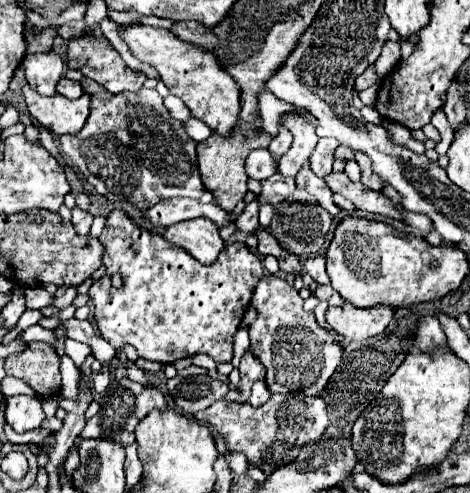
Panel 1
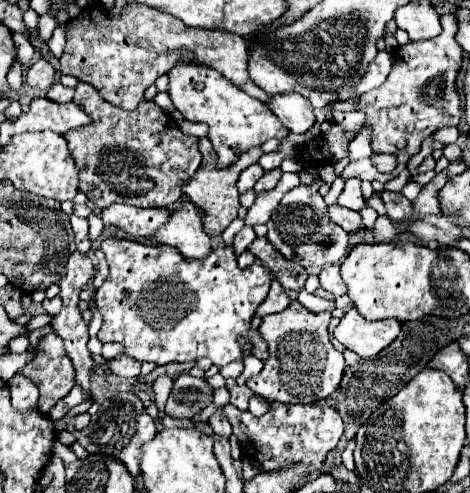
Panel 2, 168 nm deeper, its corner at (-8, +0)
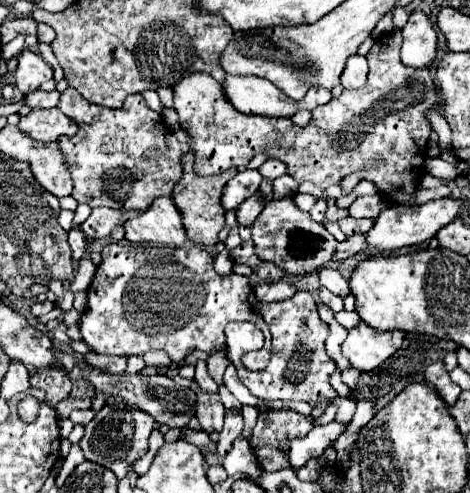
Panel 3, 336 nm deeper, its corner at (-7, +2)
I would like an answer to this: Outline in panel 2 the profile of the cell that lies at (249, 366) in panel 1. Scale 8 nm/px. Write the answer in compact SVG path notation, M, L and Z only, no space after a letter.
M234 386L230 388L230 404L236 406L238 410L248 410L248 400L252 398L254 394L250 392L250 388L244 386Z

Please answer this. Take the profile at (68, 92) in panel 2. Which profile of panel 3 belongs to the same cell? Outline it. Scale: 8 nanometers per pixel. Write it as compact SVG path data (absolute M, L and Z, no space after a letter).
M35 90L31 94L27 94L27 104L29 108L53 108L59 104L59 92L51 90L51 92L43 92L43 90Z

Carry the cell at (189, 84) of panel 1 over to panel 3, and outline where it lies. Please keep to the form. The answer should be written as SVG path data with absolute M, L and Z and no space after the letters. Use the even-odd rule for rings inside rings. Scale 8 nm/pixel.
M399 32L385 34L383 38L379 38L379 40L375 42L375 46L371 48L371 52L367 54L367 58L369 58L369 80L367 80L367 86L361 88L361 90L345 90L339 98L333 98L329 104L317 106L315 112L313 112L313 116L311 116L309 126L305 126L305 128L295 126L289 118L269 118L269 116L257 116L257 114L243 114L243 112L235 110L233 104L227 100L227 96L225 96L225 92L223 92L223 86L221 86L215 78L211 78L211 74L191 74L191 76L183 78L181 82L177 82L177 84L173 86L173 106L175 106L177 114L179 114L179 120L181 120L179 124L181 124L181 128L185 128L185 130L193 136L193 142L191 142L189 146L191 146L191 150L195 152L195 172L197 172L199 176L221 174L221 172L229 170L231 166L249 164L249 160L251 160L255 154L259 154L259 152L267 152L271 158L279 158L281 162L285 162L285 164L287 164L287 172L289 172L297 182L311 180L311 182L315 182L315 184L321 186L321 188L327 188L327 186L331 186L331 184L339 184L343 176L347 176L347 174L351 174L351 172L355 172L355 170L359 170L359 168L365 168L365 178L371 180L371 182L375 182L375 184L379 186L379 190L383 192L383 196L385 196L387 202L391 200L391 204L393 204L393 202L395 202L395 204L409 204L409 198L411 198L411 194L415 192L415 188L419 186L421 174L425 172L425 148L427 148L427 140L429 140L429 134L431 134L431 124L429 124L429 120L427 120L425 114L427 114L427 110L435 110L435 112L437 112L437 110L441 108L441 100L439 100L437 88L435 88L433 76L431 76L433 66L429 66L429 68L409 68L409 66L405 66L405 64L401 62L399 50L401 50L401 34L399 34ZM375 158L381 158L381 164L371 166L371 162L373 162Z

